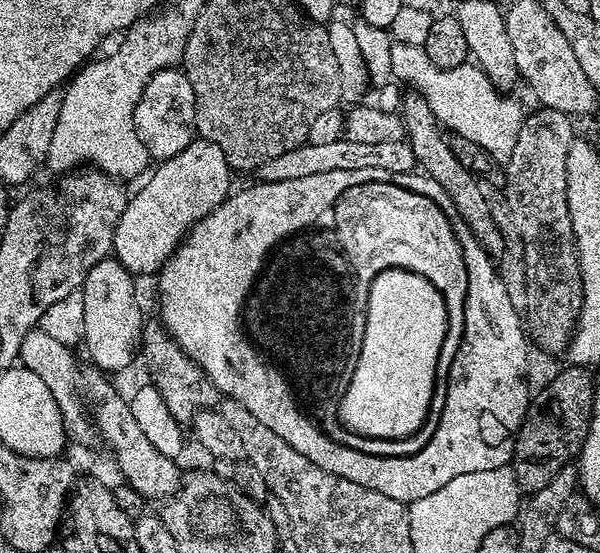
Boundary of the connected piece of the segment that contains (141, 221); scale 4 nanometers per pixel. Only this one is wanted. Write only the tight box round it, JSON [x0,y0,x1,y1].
[123,132,230,246]

